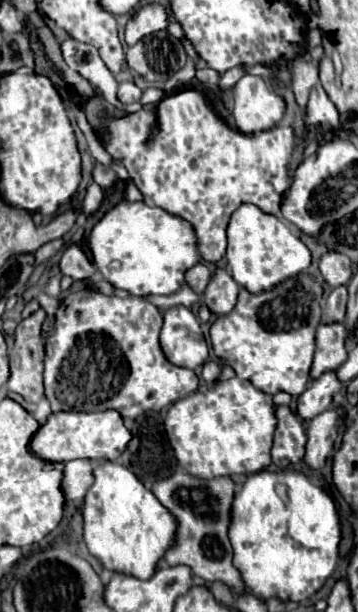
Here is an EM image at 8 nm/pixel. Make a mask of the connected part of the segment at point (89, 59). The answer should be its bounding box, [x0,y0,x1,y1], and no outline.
[61,38,129,112]

